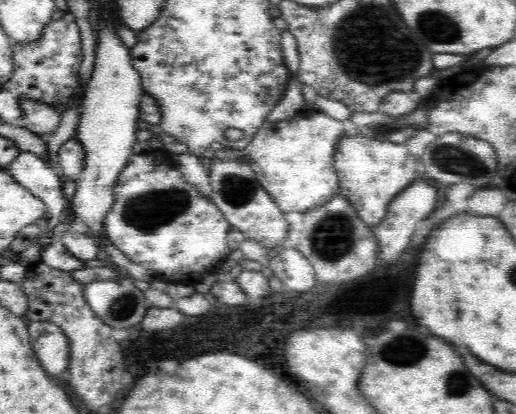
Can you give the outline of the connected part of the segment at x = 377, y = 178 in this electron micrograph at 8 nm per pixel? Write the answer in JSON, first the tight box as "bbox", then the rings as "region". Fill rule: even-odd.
{"bbox":[333,133,420,226],"region":[[[353,133],[347,135],[339,141],[337,153],[333,168],[336,170],[337,177],[340,178],[340,194],[349,200],[351,207],[357,212],[357,216],[365,224],[376,226],[388,213],[388,205],[395,199],[401,191],[409,188],[420,175],[419,157],[413,155],[405,143],[396,144],[392,141],[379,141],[373,138],[365,137],[361,134]]]}

